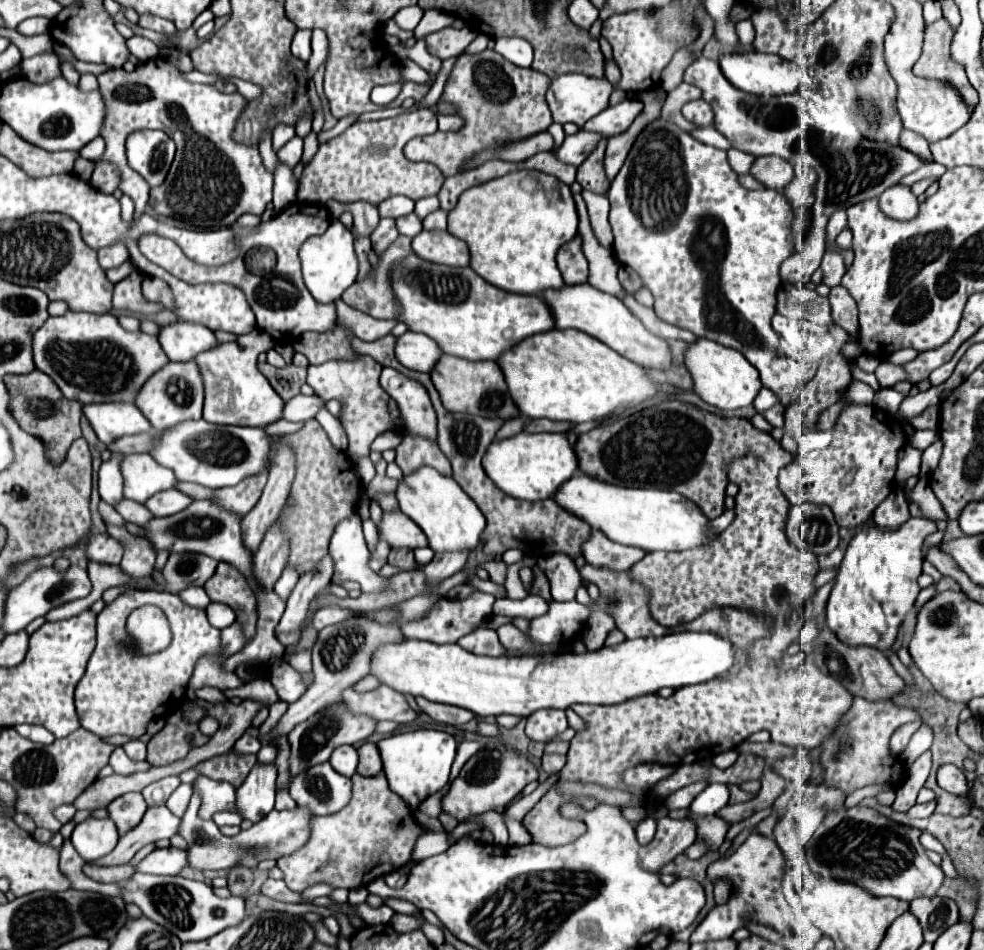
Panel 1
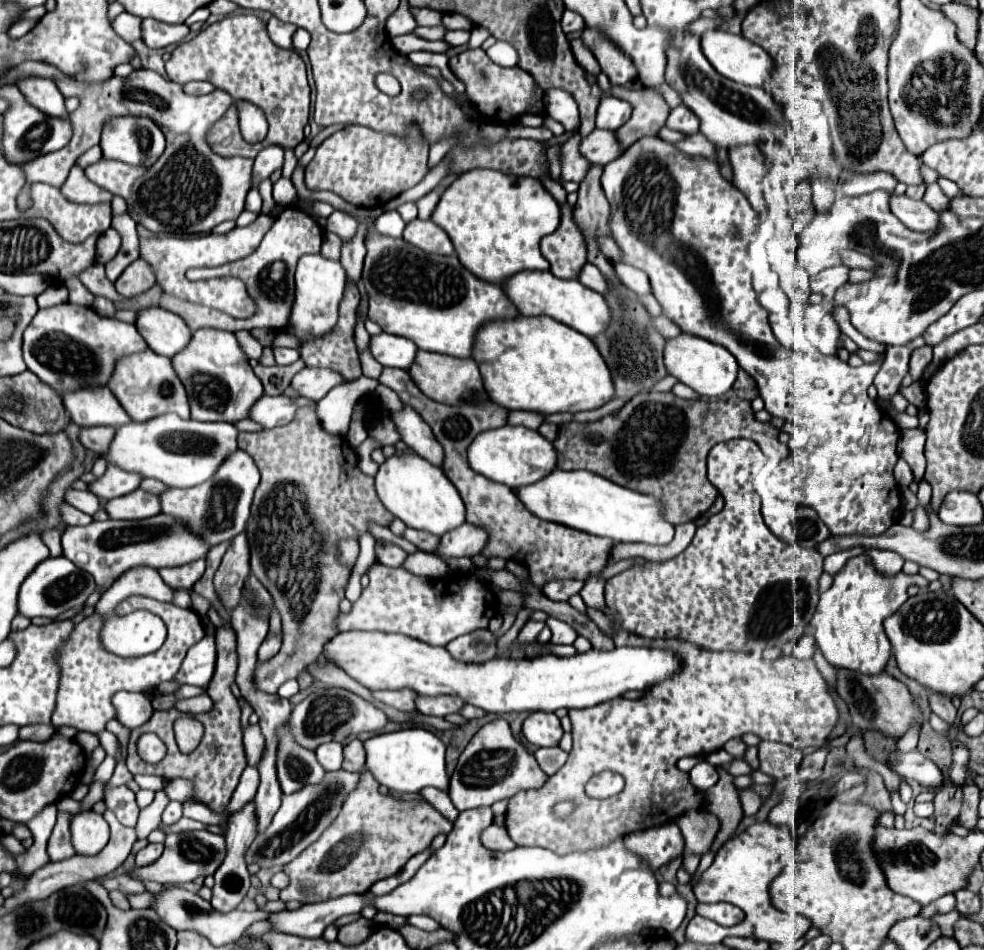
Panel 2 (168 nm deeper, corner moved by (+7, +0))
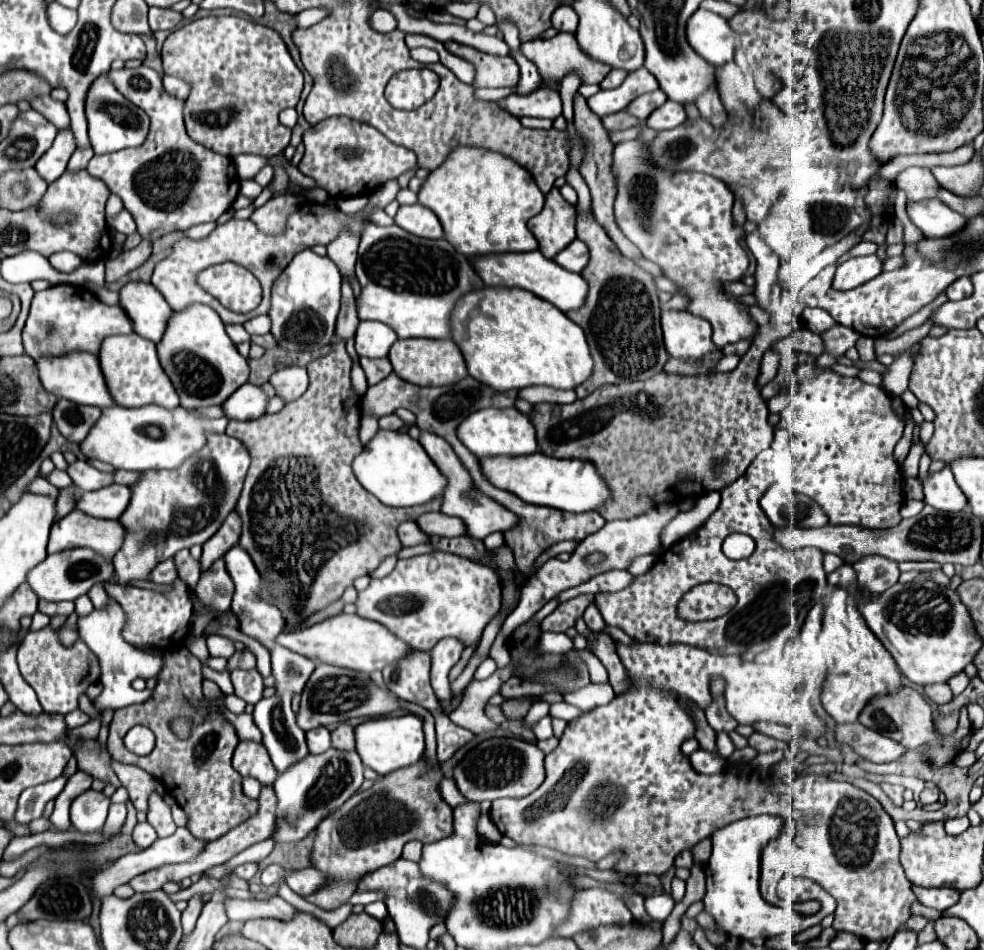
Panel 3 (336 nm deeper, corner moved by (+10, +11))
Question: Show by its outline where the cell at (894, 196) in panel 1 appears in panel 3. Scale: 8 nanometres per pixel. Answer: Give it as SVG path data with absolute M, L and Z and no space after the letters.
M939 199L921 201L921 203L907 203L909 219L925 233L925 237L943 239L955 235L967 227L967 217L953 211Z

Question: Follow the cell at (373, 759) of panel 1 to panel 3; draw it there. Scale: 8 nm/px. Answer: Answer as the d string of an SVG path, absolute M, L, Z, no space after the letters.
M341 723L337 729L331 731L331 747L335 749L355 749L355 733L349 723Z

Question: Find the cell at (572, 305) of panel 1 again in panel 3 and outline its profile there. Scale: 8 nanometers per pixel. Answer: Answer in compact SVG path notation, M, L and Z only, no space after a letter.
M539 251L531 253L509 253L509 255L483 255L471 259L473 269L477 269L477 275L487 285L501 285L501 287L521 287L525 291L531 291L533 295L553 303L561 311L577 309L585 303L587 295L587 283L581 279L579 273L571 273L563 267L559 267L555 261L545 259Z

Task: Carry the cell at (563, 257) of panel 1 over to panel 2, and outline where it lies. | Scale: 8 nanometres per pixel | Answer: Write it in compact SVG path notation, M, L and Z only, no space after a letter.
M562 206L560 228L554 234L542 238L540 250L544 258L550 262L550 272L556 278L578 280L580 270L588 262L588 248L584 242L584 234L576 226L572 210L568 206Z

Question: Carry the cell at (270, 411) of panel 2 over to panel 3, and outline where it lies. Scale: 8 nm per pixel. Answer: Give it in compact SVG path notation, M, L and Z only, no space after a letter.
M245 383L221 407L227 419L249 421L249 419L257 419L261 413L265 415L267 401L269 401L267 395L257 385Z

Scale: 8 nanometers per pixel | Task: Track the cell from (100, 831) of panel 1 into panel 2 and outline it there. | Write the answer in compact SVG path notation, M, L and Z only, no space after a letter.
M92 810L76 814L70 822L70 832L72 832L72 846L76 854L82 856L98 854L108 844L110 838L108 822Z

